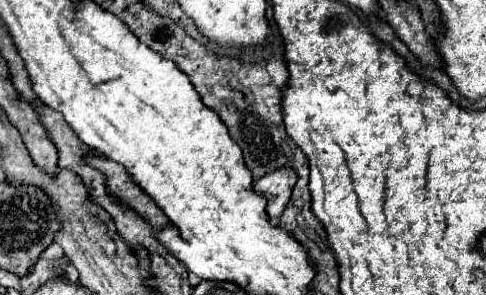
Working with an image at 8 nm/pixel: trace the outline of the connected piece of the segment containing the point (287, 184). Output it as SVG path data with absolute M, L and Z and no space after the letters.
M277 169L255 183L255 191L267 199L267 215L271 221L279 219L291 199L291 189L297 175L291 169Z

